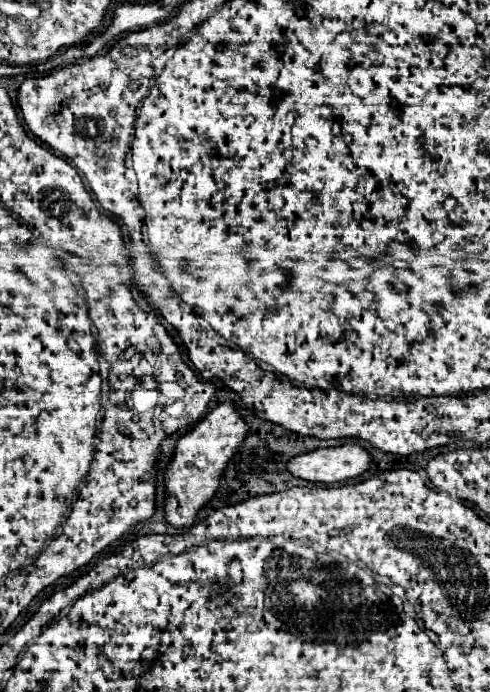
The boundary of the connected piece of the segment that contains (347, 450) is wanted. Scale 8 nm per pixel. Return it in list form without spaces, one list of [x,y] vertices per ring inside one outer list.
[[[346,443],[340,447],[316,449],[310,453],[302,453],[288,461],[286,469],[304,481],[312,483],[340,483],[346,479],[354,479],[368,471],[372,457],[368,451],[358,447],[356,443]]]

